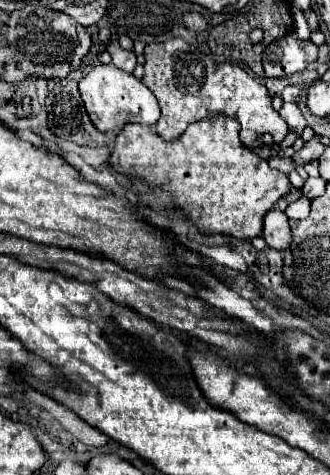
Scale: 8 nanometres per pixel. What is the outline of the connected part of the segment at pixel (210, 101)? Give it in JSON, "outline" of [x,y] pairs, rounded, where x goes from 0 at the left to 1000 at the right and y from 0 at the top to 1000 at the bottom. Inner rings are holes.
{"outline":[[[518,82],[500,91],[458,91],[439,99],[439,158],[433,175],[464,192],[488,221],[488,251],[470,276],[500,297],[530,297],[567,272],[573,259],[609,255],[639,242],[712,246],[730,259],[730,301],[755,314],[785,309],[779,288],[821,280],[833,301],[852,301],[876,276],[858,246],[827,229],[821,200],[779,166],[767,166],[724,137],[645,133],[555,82]]]}

